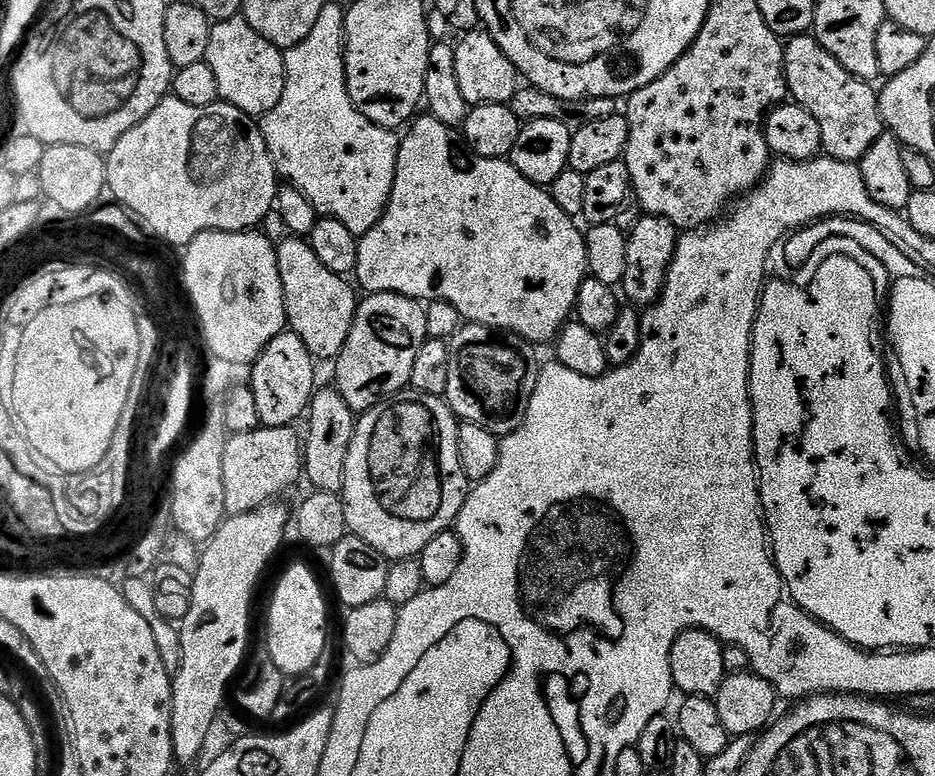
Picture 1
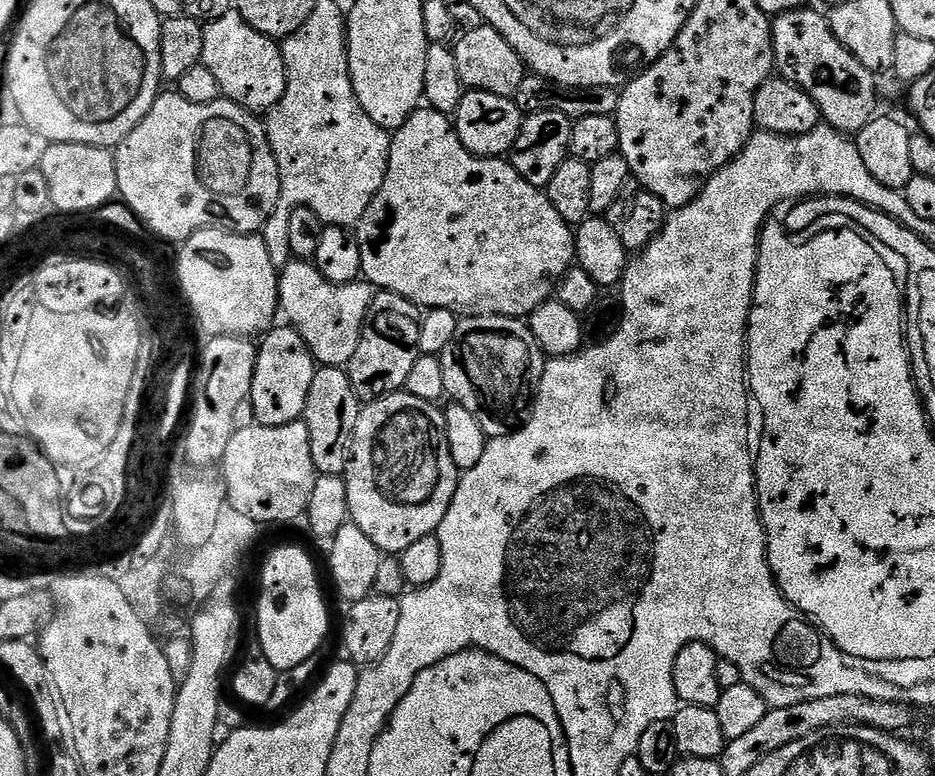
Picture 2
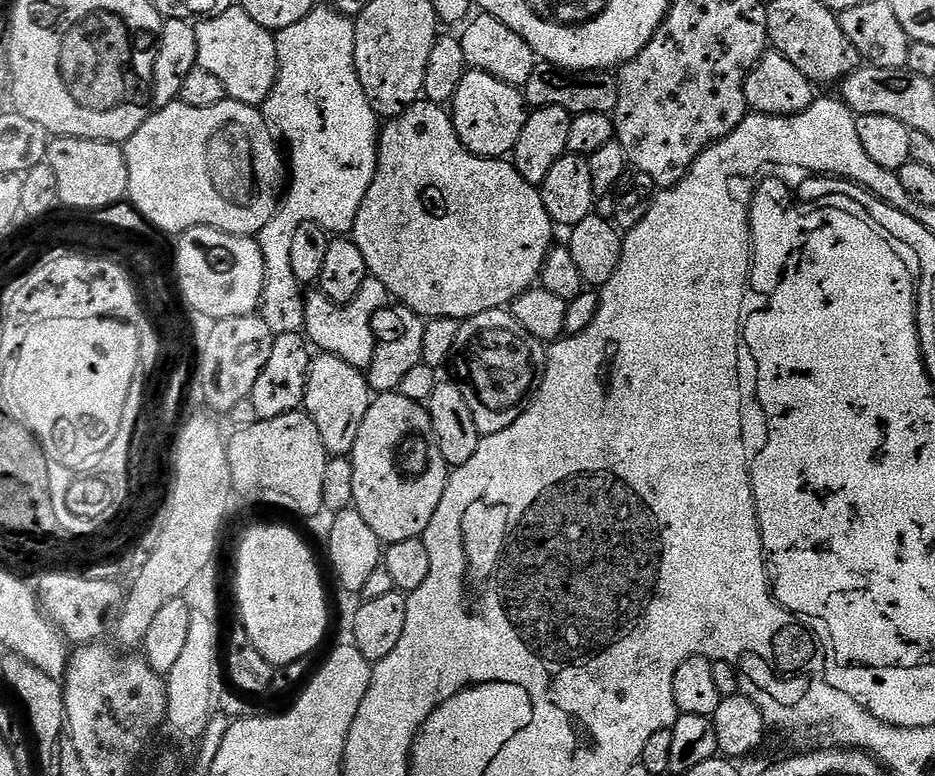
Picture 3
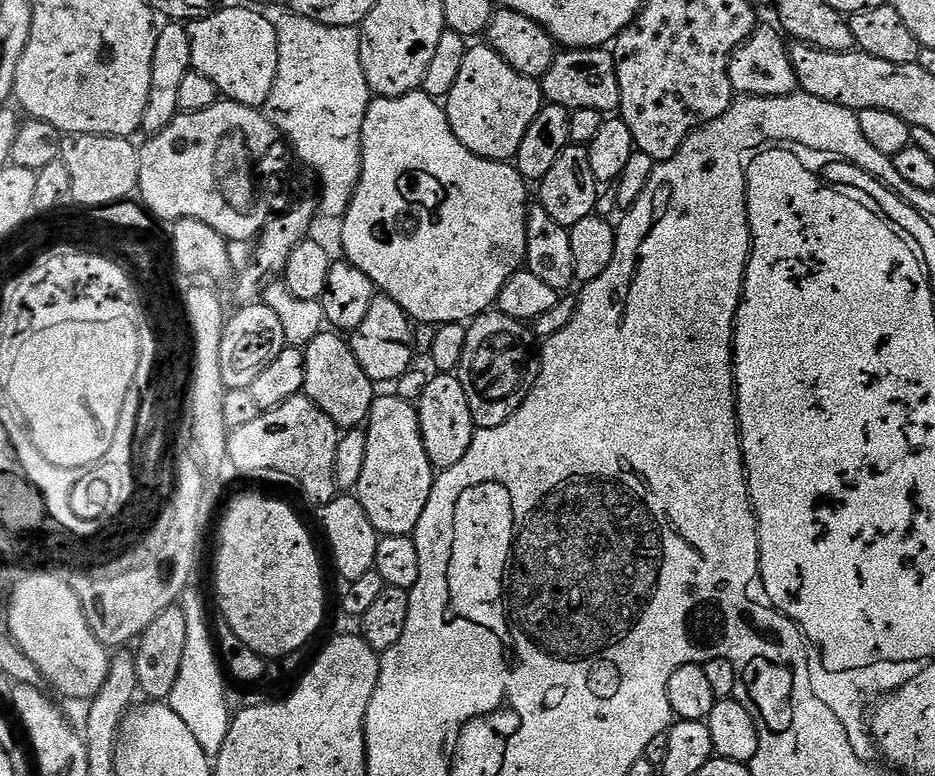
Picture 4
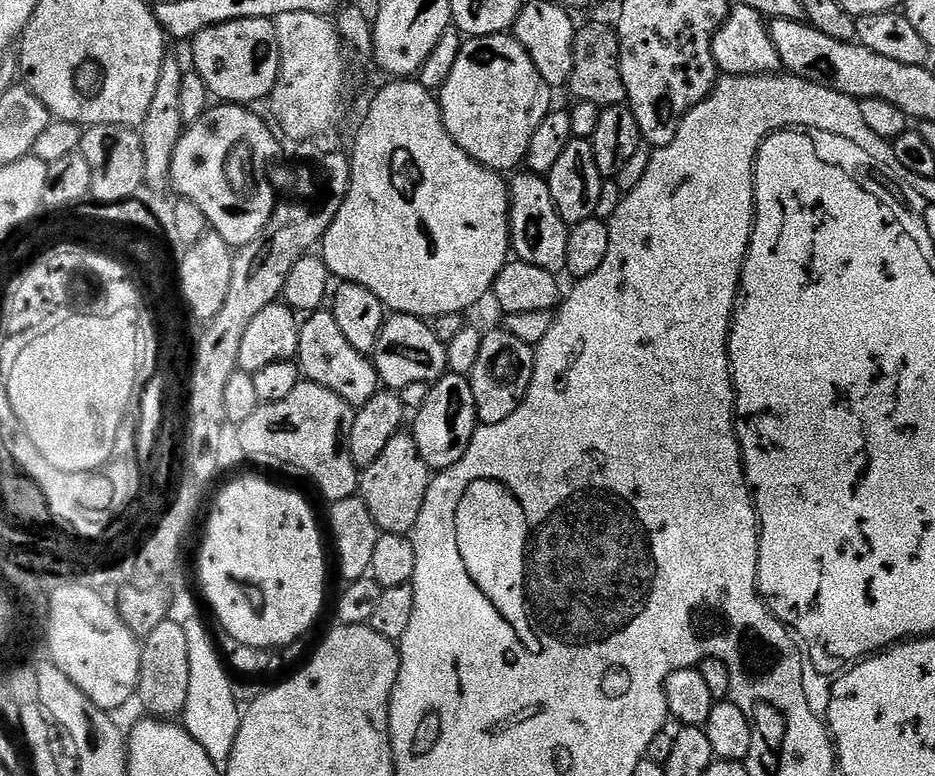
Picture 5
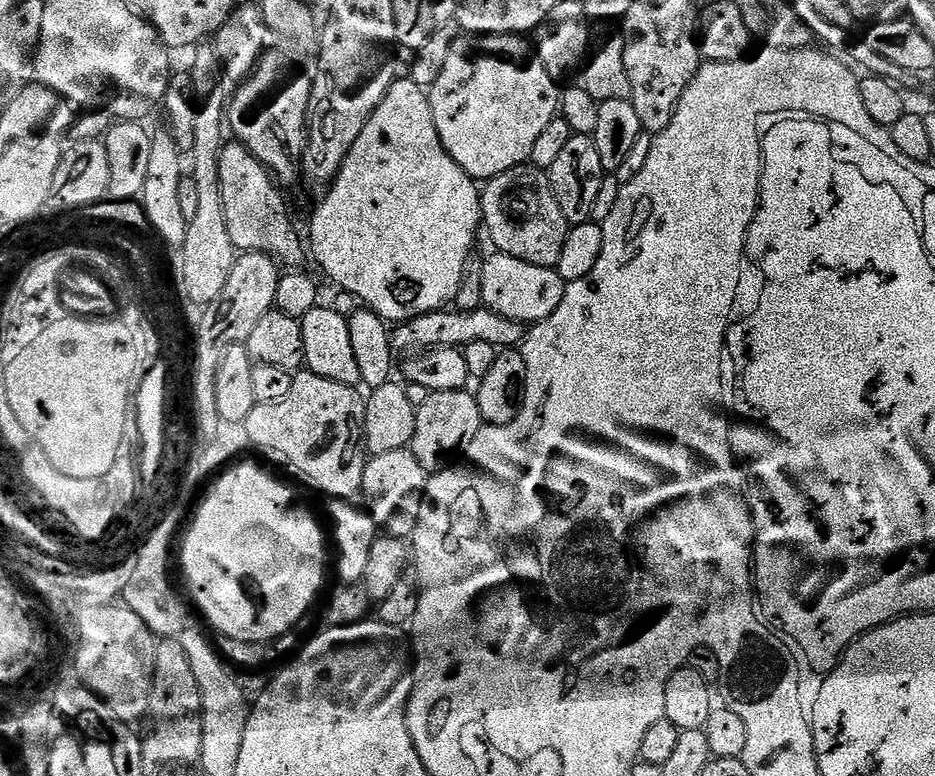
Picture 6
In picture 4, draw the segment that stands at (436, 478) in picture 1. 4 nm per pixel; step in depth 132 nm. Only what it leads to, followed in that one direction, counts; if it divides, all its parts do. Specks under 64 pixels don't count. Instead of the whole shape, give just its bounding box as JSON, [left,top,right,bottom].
[354,394,434,536]

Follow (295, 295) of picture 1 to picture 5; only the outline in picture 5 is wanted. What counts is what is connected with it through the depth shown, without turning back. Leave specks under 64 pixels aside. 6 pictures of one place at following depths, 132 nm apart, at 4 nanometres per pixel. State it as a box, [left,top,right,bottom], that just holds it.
[374,314,448,390]

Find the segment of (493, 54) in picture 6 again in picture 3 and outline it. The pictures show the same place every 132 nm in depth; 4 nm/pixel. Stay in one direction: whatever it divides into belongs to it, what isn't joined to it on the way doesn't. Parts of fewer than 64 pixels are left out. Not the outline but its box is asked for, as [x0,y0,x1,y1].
[450,70,530,158]

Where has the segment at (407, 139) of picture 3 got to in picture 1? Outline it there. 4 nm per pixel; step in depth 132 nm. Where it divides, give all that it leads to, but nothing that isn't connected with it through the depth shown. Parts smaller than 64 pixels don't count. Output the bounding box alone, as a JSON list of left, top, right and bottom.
[354,114,588,346]

